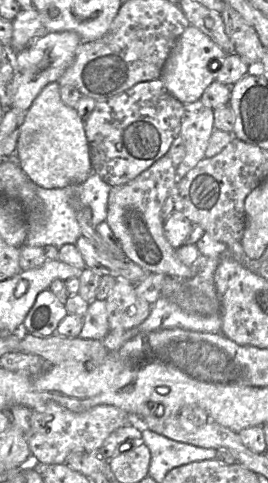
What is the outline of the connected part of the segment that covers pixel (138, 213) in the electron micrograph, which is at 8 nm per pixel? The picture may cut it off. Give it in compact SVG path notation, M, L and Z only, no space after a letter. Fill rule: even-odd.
M165 154L130 182L111 188L106 222L127 259L148 274L165 274L181 280L190 280L195 275L196 268L187 266L178 259L176 249L165 237L165 221L161 215L163 204L168 196L172 195L176 181L176 167L170 156Z

